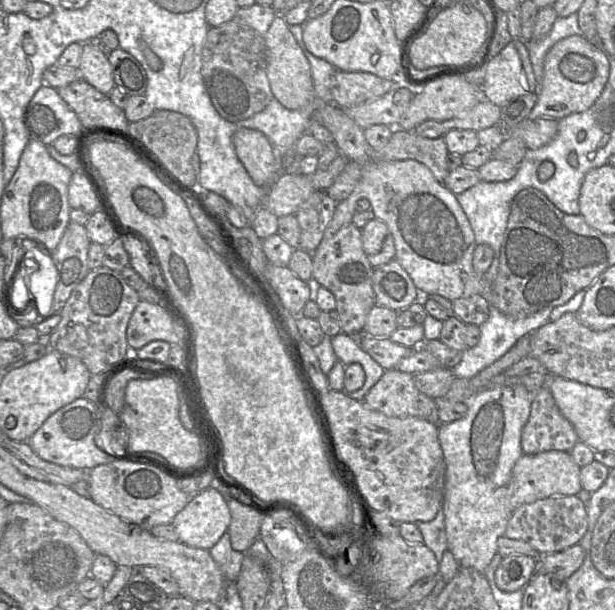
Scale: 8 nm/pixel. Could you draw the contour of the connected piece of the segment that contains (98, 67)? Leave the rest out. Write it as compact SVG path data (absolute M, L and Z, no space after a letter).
M88 42L82 44L78 70L80 78L102 94L108 95L115 86L112 77L112 67L107 55L91 46Z

